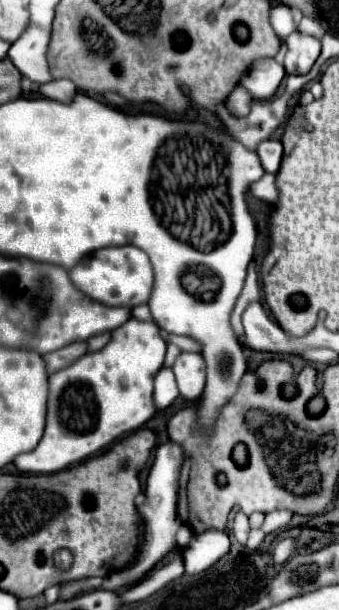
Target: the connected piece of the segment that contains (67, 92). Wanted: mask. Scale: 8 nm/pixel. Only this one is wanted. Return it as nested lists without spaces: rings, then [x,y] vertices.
[[[65,81],[65,85],[59,85],[59,89],[39,89],[43,97],[57,99],[57,101],[71,101],[73,95],[77,93],[77,87],[73,81]]]

